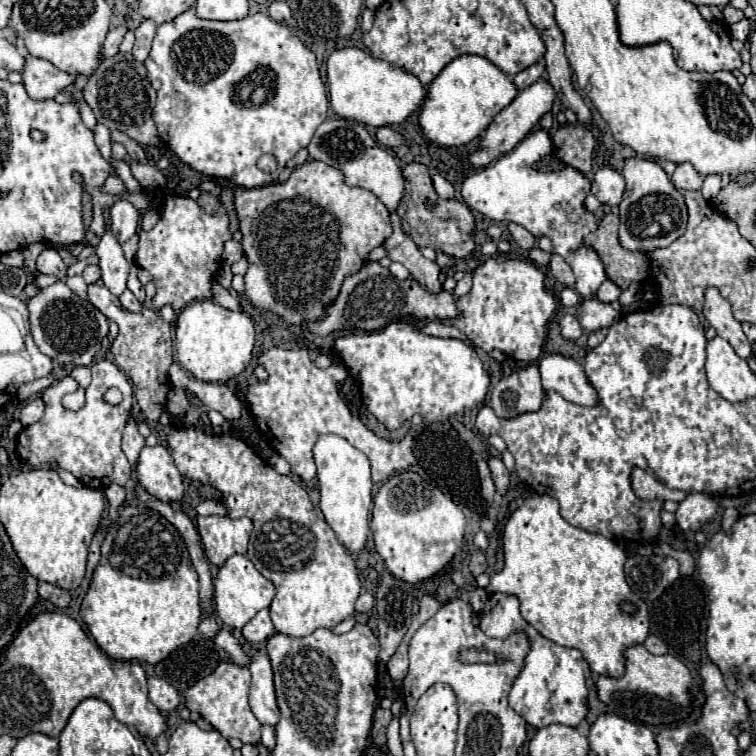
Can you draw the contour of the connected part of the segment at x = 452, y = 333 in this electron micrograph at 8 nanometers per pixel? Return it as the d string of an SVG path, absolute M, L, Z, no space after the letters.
M431 320L431 322L427 322L427 326L423 328L423 332L429 334L429 336L439 336L439 338L457 338L457 340L469 342L467 336L465 336L461 330L457 330L455 326L447 326L447 324L443 324L443 320Z

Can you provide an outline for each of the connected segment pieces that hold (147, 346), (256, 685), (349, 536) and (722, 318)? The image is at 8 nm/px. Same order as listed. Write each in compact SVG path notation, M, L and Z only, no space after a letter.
M89 284L87 286L89 300L95 308L99 308L109 320L117 322L119 334L111 344L111 354L113 362L117 364L119 370L123 370L133 386L135 386L135 398L147 416L149 422L157 422L159 414L165 410L167 404L167 394L171 390L167 370L173 364L173 344L171 344L171 326L151 308L143 308L143 312L133 314L125 310L119 302L117 296L113 296L103 284Z
M257 652L249 664L249 670L253 674L249 690L249 706L261 724L275 728L279 722L279 706L275 698L273 670L267 654Z
M333 434L321 436L313 448L313 454L317 464L317 480L321 490L319 506L323 510L323 516L327 524L333 528L339 542L349 552L361 552L369 536L369 510L373 506L373 496L371 496L373 482L371 482L369 460L347 440Z
M713 286L705 290L703 316L717 330L717 336L725 338L733 346L737 356L741 356L741 358L749 358L751 356L751 344L745 338L745 334L741 330L741 324L733 318L731 304Z

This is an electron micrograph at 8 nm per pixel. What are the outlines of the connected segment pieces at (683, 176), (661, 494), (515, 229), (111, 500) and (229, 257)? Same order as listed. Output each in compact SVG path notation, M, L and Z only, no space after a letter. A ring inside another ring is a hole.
M679 164L671 176L671 182L679 190L699 190L703 176L699 176L691 164Z
M635 468L631 472L631 486L637 498L641 500L675 500L681 502L683 498L687 498L687 492L681 490L669 490L665 484L661 484L657 478L653 478L649 472Z
M515 222L507 224L507 230L511 232L515 244L521 246L521 248L525 248L525 250L531 250L531 248L535 246L535 242L537 242L537 238L535 238L529 230L525 230L523 226L519 226L519 224L515 224Z
M111 484L111 486L105 488L105 496L107 496L109 505L108 518L111 523L115 523L115 520L118 518L117 509L123 504L123 500L125 500L125 488L119 486L119 484Z
M227 240L225 242L225 250L223 250L223 260L225 264L233 264L237 262L239 258L243 258L243 250L241 250L241 244L237 240Z

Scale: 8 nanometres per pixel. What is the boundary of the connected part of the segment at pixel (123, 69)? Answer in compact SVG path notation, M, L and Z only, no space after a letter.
M115 54L113 58L101 60L99 68L87 78L83 98L99 124L105 124L109 130L121 130L143 146L159 144L159 134L151 118L151 110L155 106L155 90L147 80L145 64L137 62L131 54Z

